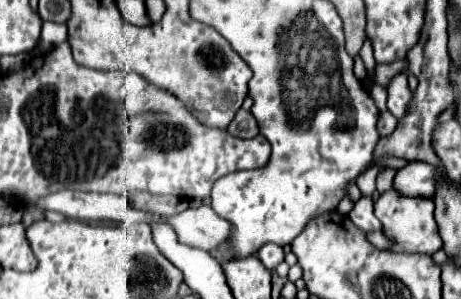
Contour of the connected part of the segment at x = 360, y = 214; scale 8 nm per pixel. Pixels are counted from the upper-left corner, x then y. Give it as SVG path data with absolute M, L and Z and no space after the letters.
M362 197L360 201L356 201L356 205L354 205L354 209L350 211L348 217L354 221L354 225L366 227L366 233L382 229L380 221L374 215L374 201L370 197Z

